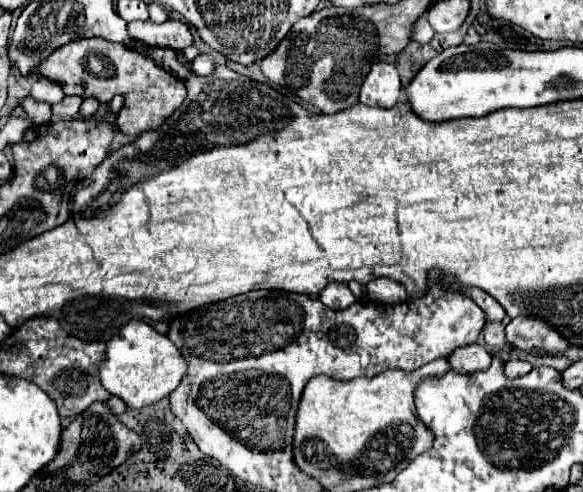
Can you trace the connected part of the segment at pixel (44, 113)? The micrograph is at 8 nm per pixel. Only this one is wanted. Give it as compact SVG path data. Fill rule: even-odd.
M23 98L21 106L35 120L35 124L47 124L51 120L51 106L47 106L45 102L37 102L33 98Z

